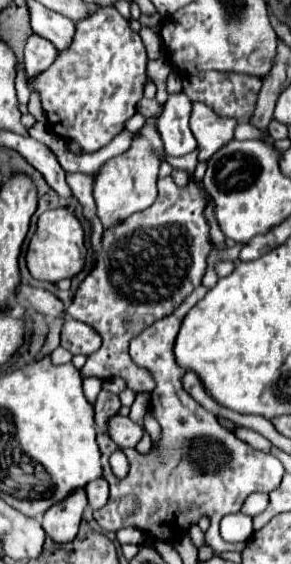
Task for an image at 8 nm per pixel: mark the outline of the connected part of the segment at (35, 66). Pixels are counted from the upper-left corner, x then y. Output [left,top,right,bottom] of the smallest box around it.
[24,34,58,78]

